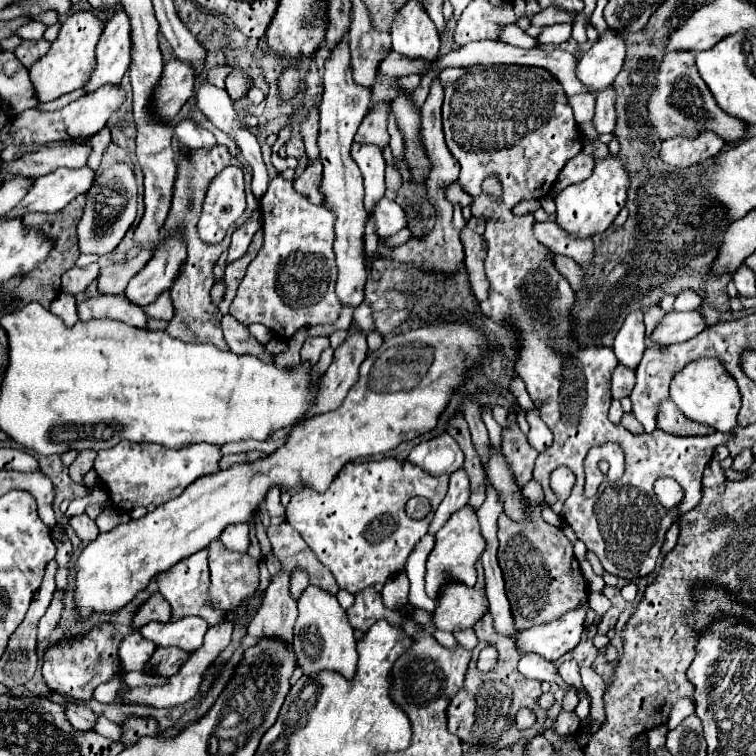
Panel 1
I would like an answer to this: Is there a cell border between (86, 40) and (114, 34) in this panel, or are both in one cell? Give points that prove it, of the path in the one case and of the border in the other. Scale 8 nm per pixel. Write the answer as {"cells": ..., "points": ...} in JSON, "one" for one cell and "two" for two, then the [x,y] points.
{"cells":"two","points":[[84,88],[86,80],[90,79],[90,74],[94,71],[94,66],[97,62],[97,43],[101,38],[102,32],[105,30],[106,24]]}

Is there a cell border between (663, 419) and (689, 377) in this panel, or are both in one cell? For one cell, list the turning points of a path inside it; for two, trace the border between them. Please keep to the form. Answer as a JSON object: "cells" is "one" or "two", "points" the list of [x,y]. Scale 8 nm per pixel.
{"cells":"two","points":[[670,400],[677,405],[678,410],[681,410],[681,413],[686,418],[715,428],[716,431]]}

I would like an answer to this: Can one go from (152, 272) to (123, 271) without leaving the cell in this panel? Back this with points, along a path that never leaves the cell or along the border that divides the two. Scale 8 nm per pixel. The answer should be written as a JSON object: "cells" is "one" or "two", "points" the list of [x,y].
{"cells":"two","points":[[123,294],[129,281],[139,271],[142,271],[142,268],[149,263],[150,258],[153,258],[154,249]]}

